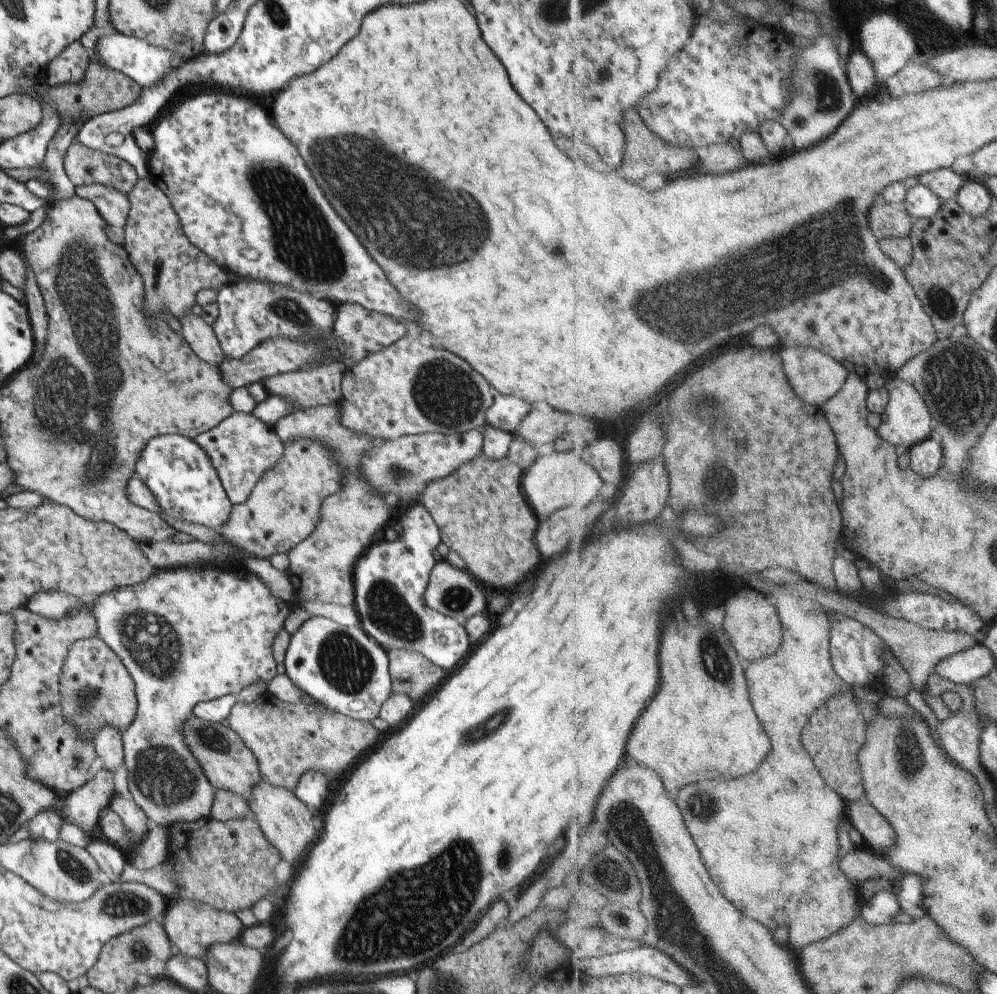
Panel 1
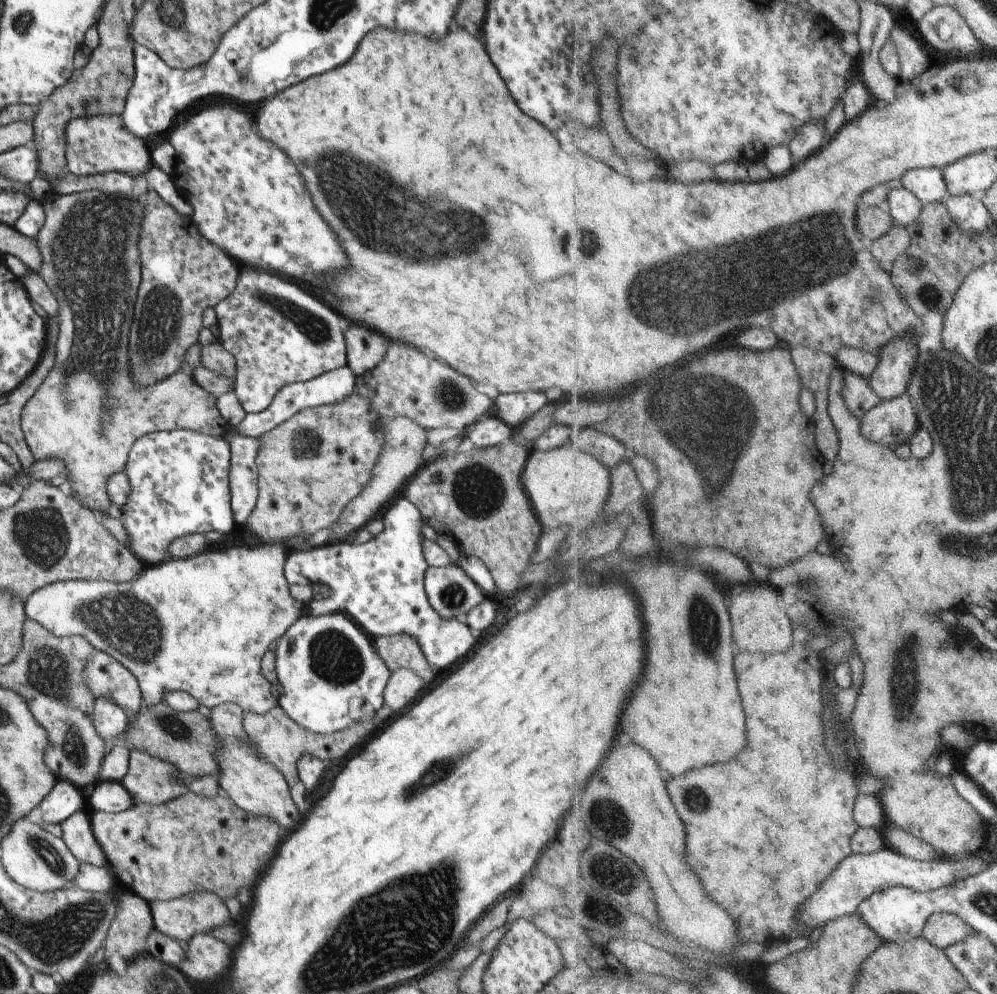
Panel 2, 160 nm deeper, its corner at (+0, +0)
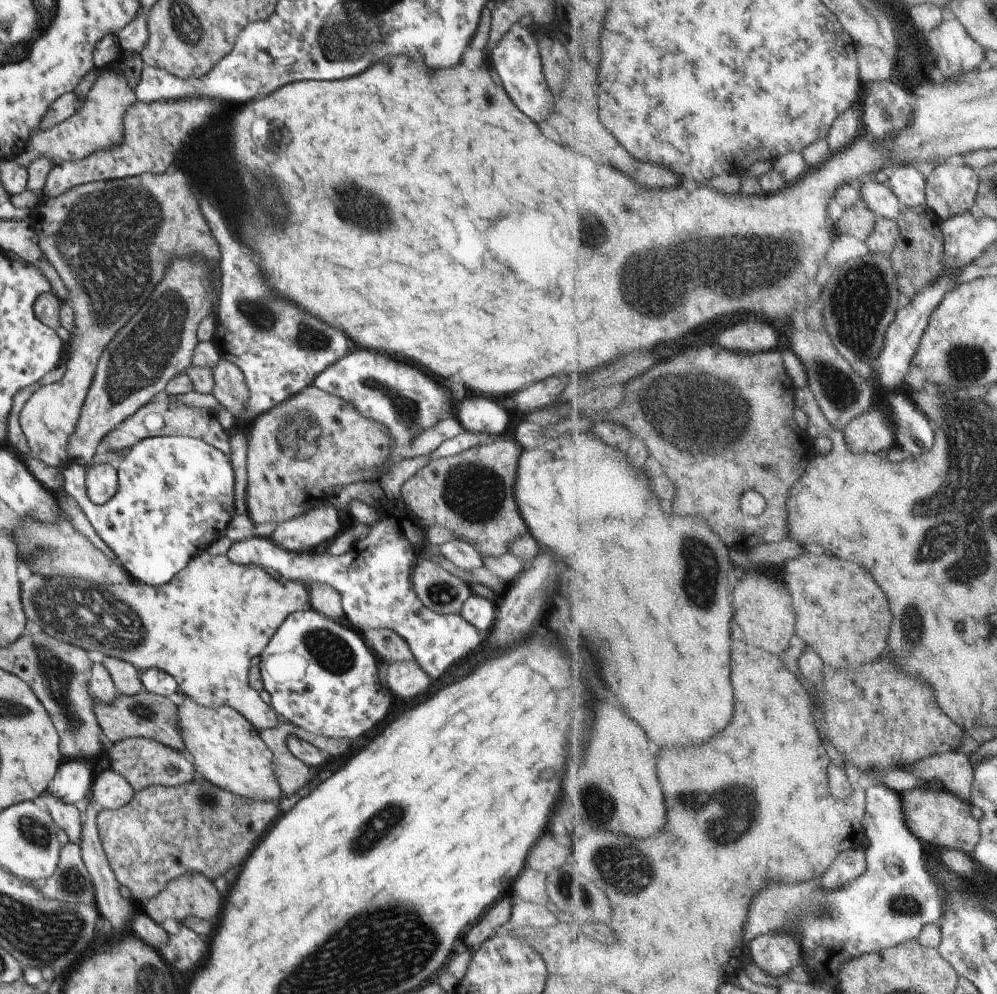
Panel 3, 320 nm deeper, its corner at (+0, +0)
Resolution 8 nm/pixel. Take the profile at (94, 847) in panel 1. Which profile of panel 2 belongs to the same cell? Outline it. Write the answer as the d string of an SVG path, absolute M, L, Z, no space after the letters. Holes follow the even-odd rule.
M83 810L75 811L60 822L61 840L79 863L89 863L100 867L107 864L103 851L90 829L90 822Z

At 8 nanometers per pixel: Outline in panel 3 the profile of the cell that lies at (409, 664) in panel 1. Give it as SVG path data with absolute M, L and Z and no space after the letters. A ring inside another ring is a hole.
M382 628L365 629L361 632L361 637L379 662L392 663L413 659L407 643L392 630Z

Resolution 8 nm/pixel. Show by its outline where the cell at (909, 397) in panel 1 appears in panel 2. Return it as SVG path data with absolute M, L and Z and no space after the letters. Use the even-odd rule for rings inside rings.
M908 395L882 401L859 420L867 440L892 448L909 445L920 427L916 406Z

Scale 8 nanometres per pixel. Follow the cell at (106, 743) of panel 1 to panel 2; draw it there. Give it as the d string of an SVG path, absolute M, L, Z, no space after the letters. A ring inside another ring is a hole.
M101 695L95 697L93 702L92 723L105 747L108 749L113 743L124 745L122 734L126 728L127 716L123 713L123 709L112 703L111 699Z

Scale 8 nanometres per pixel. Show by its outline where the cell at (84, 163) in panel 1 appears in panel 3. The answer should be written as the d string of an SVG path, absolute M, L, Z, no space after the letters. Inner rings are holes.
M117 60L111 62L109 66L97 68L96 72L96 77L84 96L83 106L63 122L33 133L24 149L13 158L18 167L25 169L33 159L39 157L49 158L52 161L78 161L90 155L90 152L119 146L122 143L122 116L126 108L136 100L135 95L128 87L125 75L120 73L120 64Z

